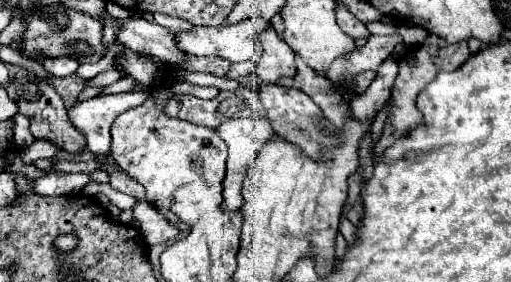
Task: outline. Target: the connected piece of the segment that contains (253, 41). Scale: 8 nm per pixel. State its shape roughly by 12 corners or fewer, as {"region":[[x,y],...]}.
{"region":[[249,18],[235,26],[181,32],[193,56],[221,56],[259,66],[257,34],[267,26]]}

